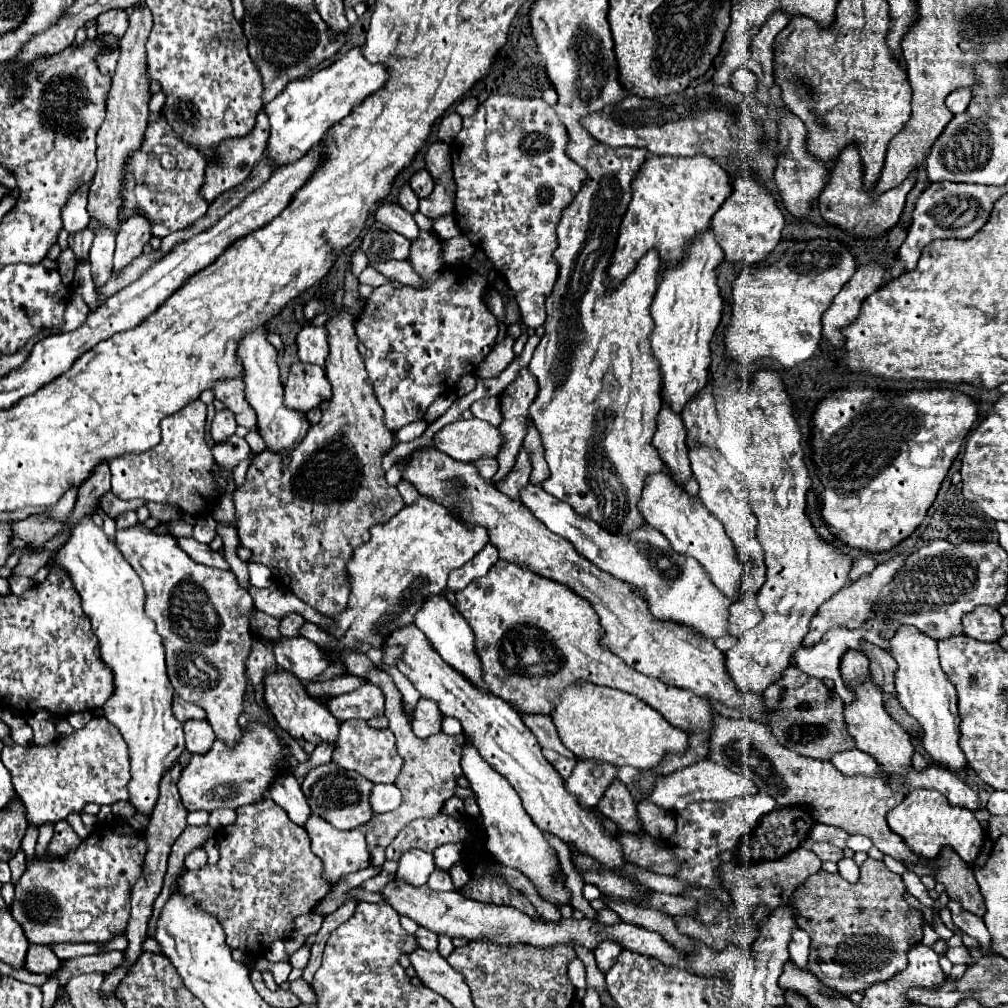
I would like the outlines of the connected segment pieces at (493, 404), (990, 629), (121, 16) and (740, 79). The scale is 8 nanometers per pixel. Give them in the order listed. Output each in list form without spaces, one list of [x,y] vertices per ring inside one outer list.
[[[482,398],[482,400],[478,400],[470,406],[470,412],[476,418],[480,418],[480,420],[492,424],[492,426],[500,426],[500,422],[502,422],[500,398]]]
[[[978,606],[974,614],[966,616],[966,636],[982,640],[982,642],[998,642],[1006,632],[1002,626],[1002,616],[990,606]]]
[[[108,10],[104,14],[100,14],[96,18],[98,26],[98,38],[102,40],[106,34],[112,34],[116,38],[122,38],[122,34],[126,32],[126,10]]]
[[[738,66],[732,72],[730,82],[732,87],[741,94],[752,94],[754,86],[756,86],[756,78],[754,78],[754,74],[746,66]]]

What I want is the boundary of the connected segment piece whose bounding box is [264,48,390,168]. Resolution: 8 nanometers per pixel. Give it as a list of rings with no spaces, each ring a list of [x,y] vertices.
[[[352,48],[340,60],[314,72],[310,78],[290,82],[290,86],[280,96],[264,106],[264,112],[270,118],[270,138],[266,146],[268,162],[276,168],[298,162],[312,146],[320,142],[328,128],[346,118],[350,110],[366,96],[380,90],[388,76],[390,74],[384,66],[366,62],[360,48]]]

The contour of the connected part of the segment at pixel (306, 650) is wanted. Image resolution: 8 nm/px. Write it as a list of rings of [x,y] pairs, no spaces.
[[[280,636],[274,646],[274,658],[280,668],[292,672],[302,682],[310,682],[314,674],[320,674],[328,666],[326,654],[322,654],[322,650],[314,642],[302,636]]]

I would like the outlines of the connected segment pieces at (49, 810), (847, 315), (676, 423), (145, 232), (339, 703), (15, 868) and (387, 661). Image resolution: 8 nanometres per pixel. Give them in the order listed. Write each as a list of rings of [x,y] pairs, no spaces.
[[[92,718],[84,728],[74,730],[70,736],[54,738],[54,742],[48,746],[36,746],[36,744],[4,746],[2,762],[14,776],[14,788],[26,808],[28,826],[56,824],[60,820],[66,820],[68,814],[72,812],[82,812],[84,806],[90,802],[102,806],[102,804],[114,804],[118,800],[128,800],[126,786],[130,780],[130,768],[126,758],[126,744],[122,742],[122,736],[118,736],[118,730],[114,730],[114,726],[106,722],[106,718]]]
[[[868,264],[868,266],[858,268],[854,272],[854,276],[846,282],[842,292],[832,300],[830,308],[822,316],[822,322],[824,322],[822,338],[830,346],[834,346],[834,348],[844,346],[846,338],[844,338],[842,330],[846,326],[850,326],[852,322],[856,322],[862,302],[878,290],[878,286],[882,284],[884,272],[886,270],[876,264]]]
[[[662,408],[658,412],[658,430],[652,444],[658,448],[658,454],[666,464],[668,472],[680,484],[686,484],[686,480],[692,476],[688,448],[684,440],[686,430],[682,430],[682,416],[674,414],[670,408]]]
[[[138,214],[128,218],[116,234],[116,252],[112,270],[126,268],[134,258],[142,254],[142,248],[150,242],[150,222]]]
[[[366,682],[358,690],[350,694],[342,694],[338,698],[332,698],[328,704],[330,714],[334,714],[336,720],[352,720],[352,718],[362,718],[370,720],[374,716],[384,714],[384,694],[378,686]]]
[[[20,850],[10,862],[10,870],[12,870],[12,880],[10,880],[10,884],[12,886],[16,886],[18,884],[18,878],[24,874],[24,870],[26,870],[26,862],[24,862],[24,852]]]
[[[388,646],[382,650],[382,666],[396,666],[402,656],[402,646]]]

